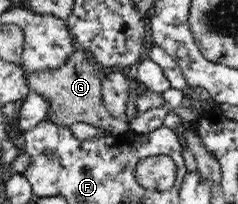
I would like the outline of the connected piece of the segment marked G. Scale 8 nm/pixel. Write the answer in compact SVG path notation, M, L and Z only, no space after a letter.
M77 47L60 69L31 73L27 78L29 89L50 103L47 121L68 128L86 124L94 129L105 130L106 135L122 135L130 130L130 124L124 118L114 118L107 112L101 96L101 69L90 62L88 53L81 48Z

